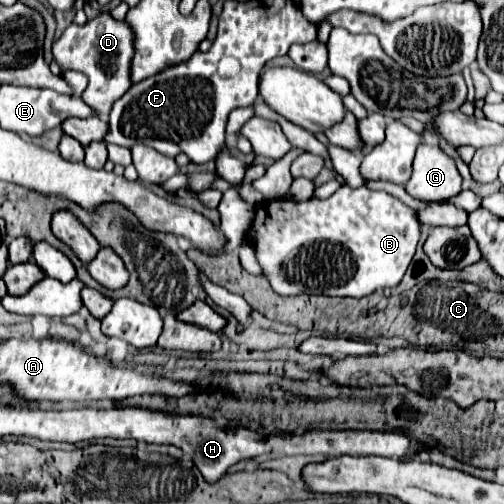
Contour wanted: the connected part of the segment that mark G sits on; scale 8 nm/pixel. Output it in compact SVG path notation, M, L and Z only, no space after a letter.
M420 143L412 169L412 179L406 183L406 191L414 199L426 203L442 201L462 189L462 177L454 165L454 159L440 147Z

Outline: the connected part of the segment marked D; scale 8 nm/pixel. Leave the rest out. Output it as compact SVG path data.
M102 11L98 17L90 19L84 25L72 23L62 37L54 43L54 59L62 67L62 71L80 71L88 77L88 87L82 93L84 103L88 103L96 115L108 121L108 113L130 87L130 65L134 57L134 31L122 19L114 19L110 11Z

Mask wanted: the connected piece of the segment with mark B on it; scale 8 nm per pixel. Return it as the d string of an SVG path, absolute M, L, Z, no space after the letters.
M340 187L328 199L266 199L256 205L256 217L246 233L262 275L278 295L336 295L336 297L364 297L376 289L394 287L406 273L418 239L416 213L396 197L384 191L370 191L366 187Z

